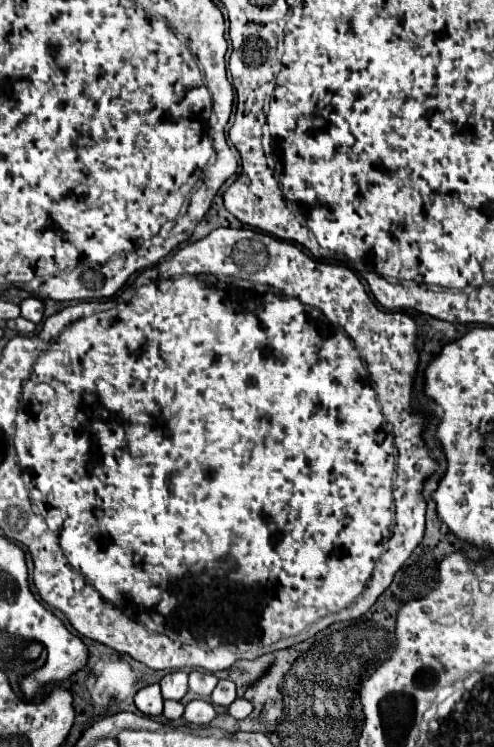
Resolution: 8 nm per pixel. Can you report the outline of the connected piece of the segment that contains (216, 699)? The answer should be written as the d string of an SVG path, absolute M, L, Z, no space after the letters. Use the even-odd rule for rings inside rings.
M222 679L222 681L218 681L216 689L212 691L210 701L212 701L214 705L224 705L224 707L228 707L236 697L238 697L238 695L236 695L234 683L232 683L230 679Z

